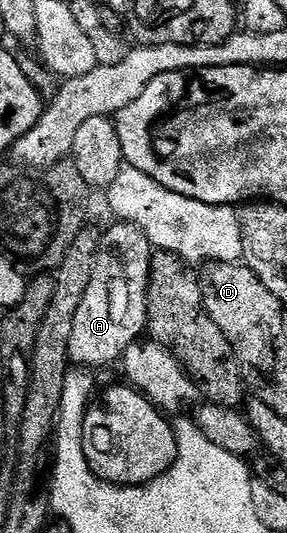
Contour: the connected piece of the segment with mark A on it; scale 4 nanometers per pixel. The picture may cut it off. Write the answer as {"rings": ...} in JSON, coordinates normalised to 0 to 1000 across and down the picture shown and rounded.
{"rings":[[[394,417],[366,437],[348,437],[317,529],[303,529],[303,552],[289,552],[261,612],[247,612],[240,672],[258,685],[314,694],[404,685],[443,653],[495,636],[519,606],[512,552],[537,471],[498,432],[463,420]]]}

